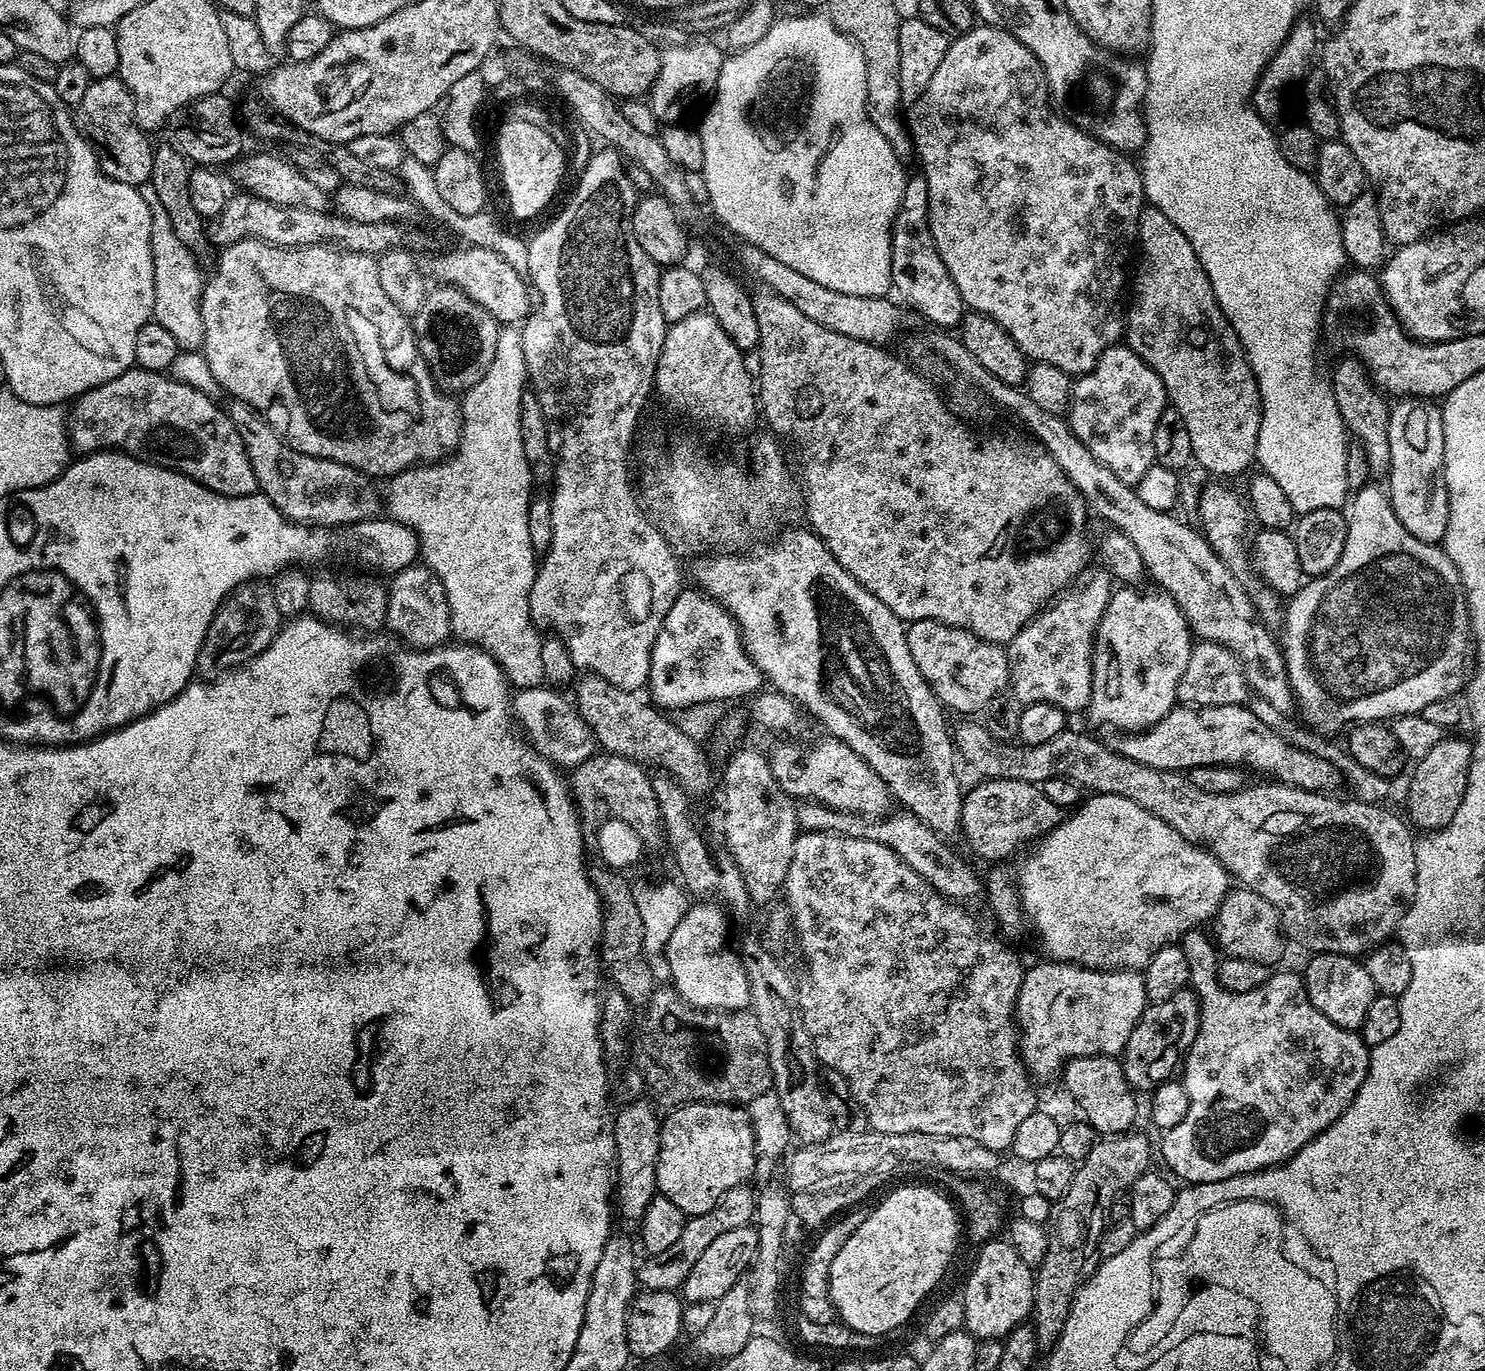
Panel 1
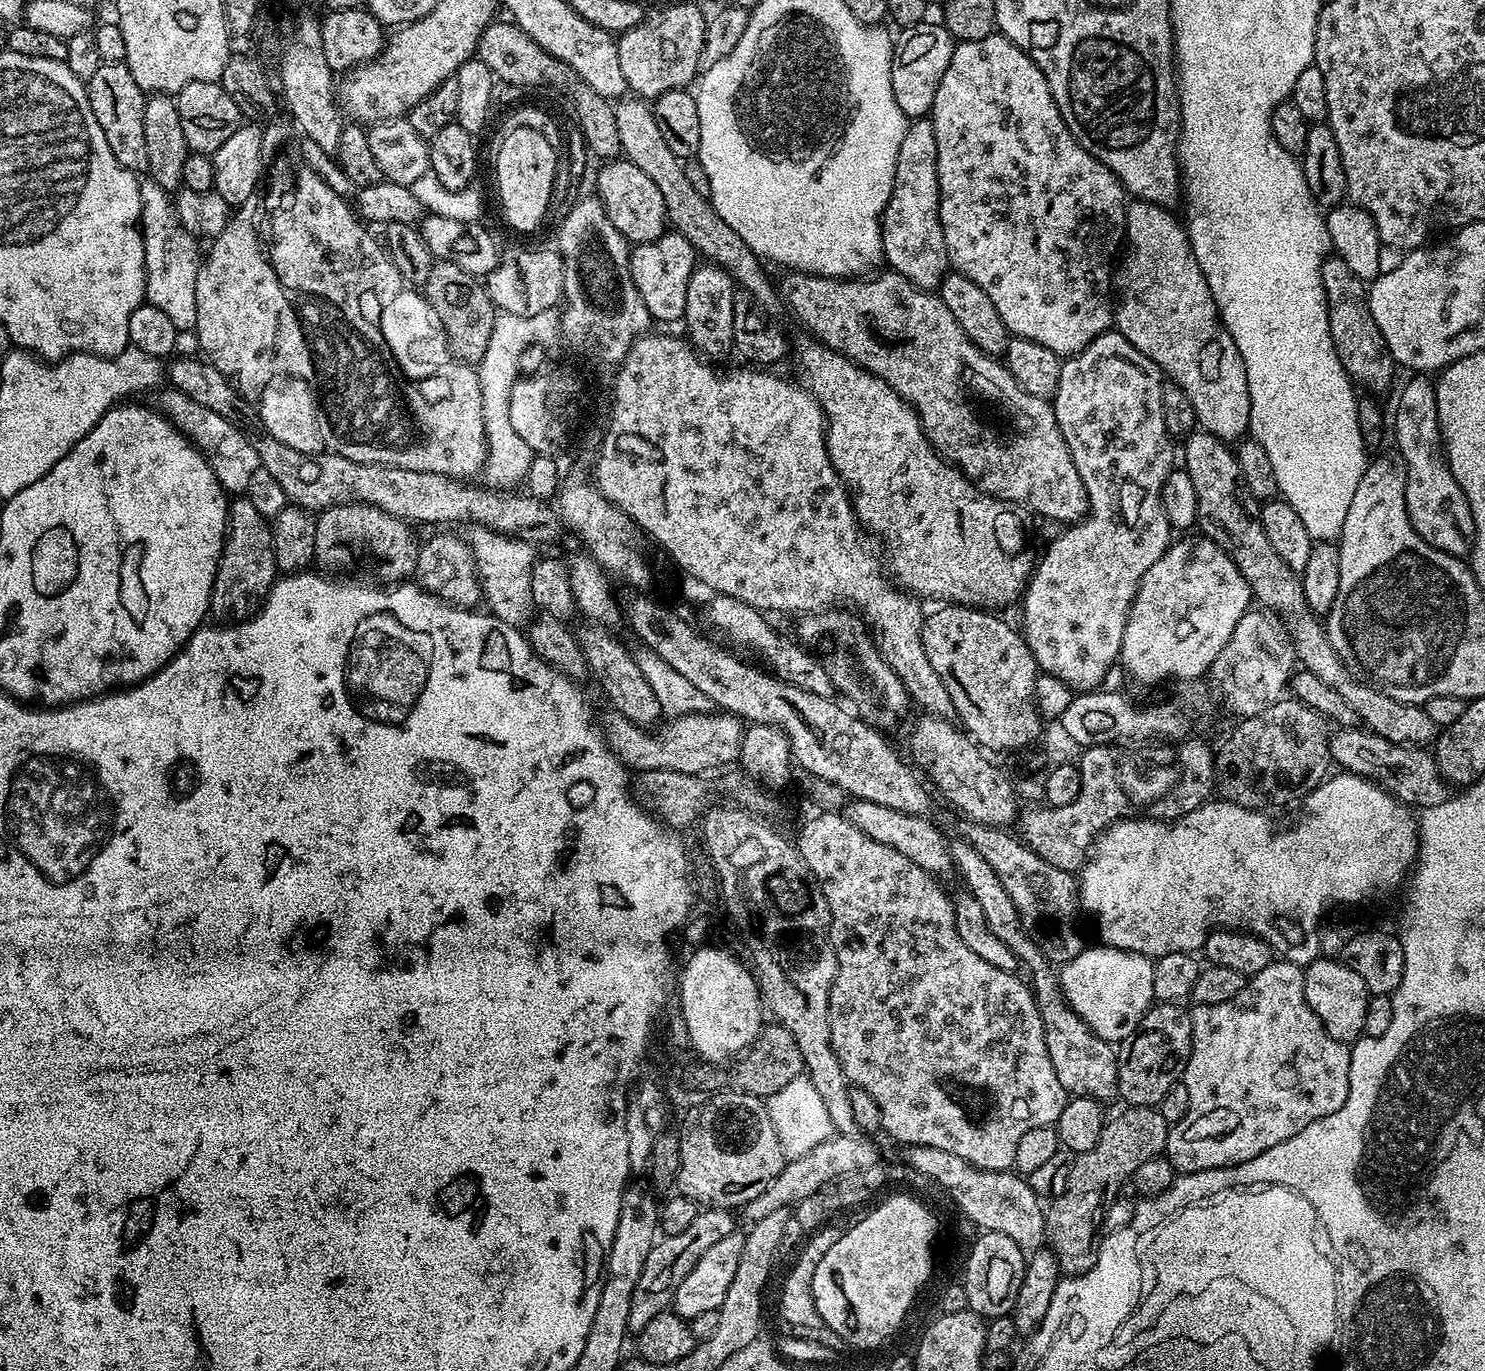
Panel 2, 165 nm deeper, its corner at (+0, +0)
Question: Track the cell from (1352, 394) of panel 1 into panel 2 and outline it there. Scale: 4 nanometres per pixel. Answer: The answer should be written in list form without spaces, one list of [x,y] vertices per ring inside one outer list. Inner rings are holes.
[[[1328,258],[1325,259],[1324,265],[1320,268],[1320,273],[1322,274],[1322,290],[1324,291],[1324,297],[1326,298],[1326,302],[1328,303],[1328,333],[1330,334],[1330,338],[1332,339],[1332,345],[1334,346],[1334,350],[1336,351],[1336,357],[1338,361],[1345,368],[1346,374],[1349,376],[1353,385],[1359,386],[1361,388],[1364,387],[1368,394],[1376,394],[1372,392],[1384,392],[1388,387],[1392,384],[1392,375],[1398,371],[1398,365],[1395,360],[1392,359],[1392,355],[1390,354],[1390,350],[1386,346],[1386,338],[1382,338],[1382,330],[1378,330],[1378,322],[1374,322],[1374,314],[1370,314],[1370,306],[1368,305],[1368,288],[1366,287],[1365,281],[1360,280],[1358,275],[1354,274],[1353,270],[1350,270],[1349,266],[1340,260],[1339,258]]]

